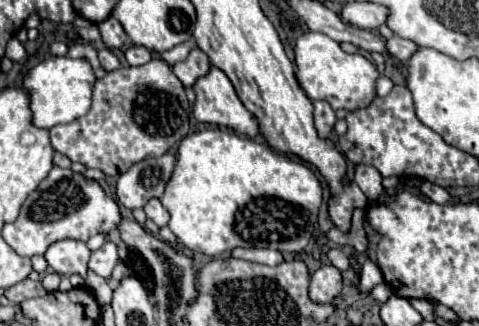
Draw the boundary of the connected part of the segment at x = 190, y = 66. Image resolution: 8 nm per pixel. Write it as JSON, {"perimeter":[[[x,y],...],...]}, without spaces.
{"perimeter":[[[192,48],[186,60],[176,62],[172,66],[174,74],[178,76],[178,80],[184,86],[192,86],[196,82],[196,78],[200,78],[202,74],[208,72],[208,68],[210,68],[210,60],[208,60],[208,56],[200,48]]]}

